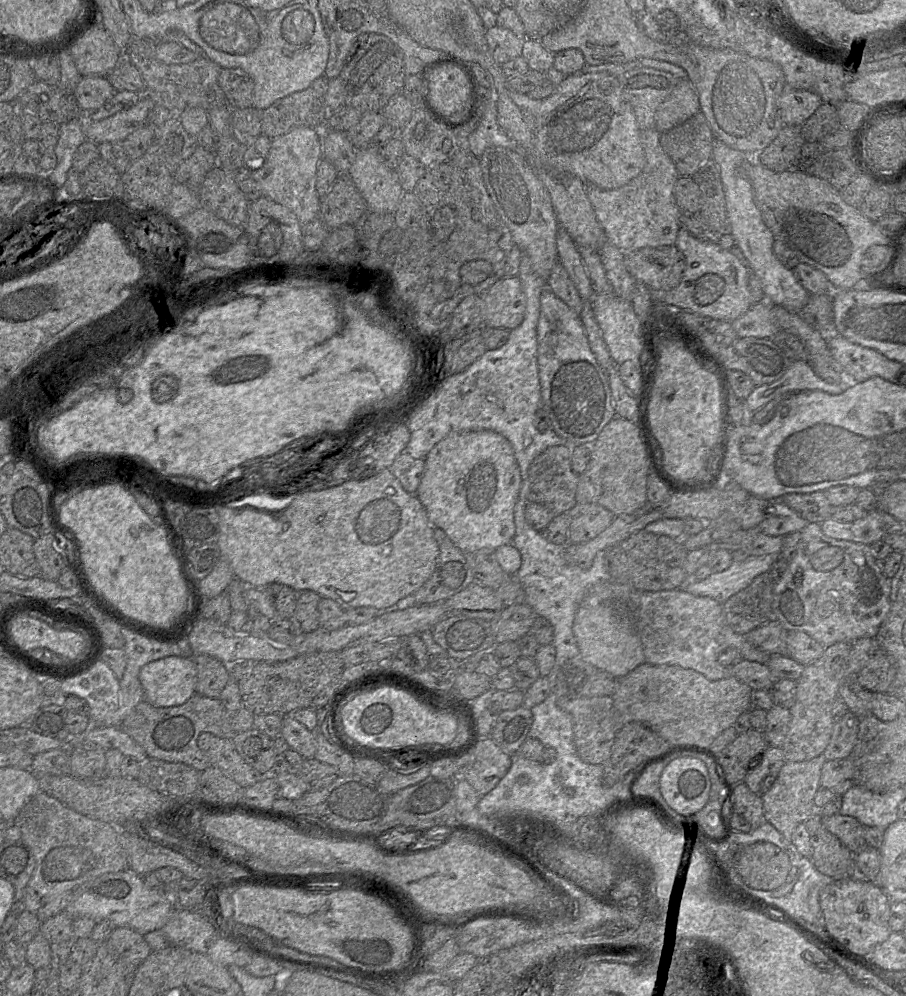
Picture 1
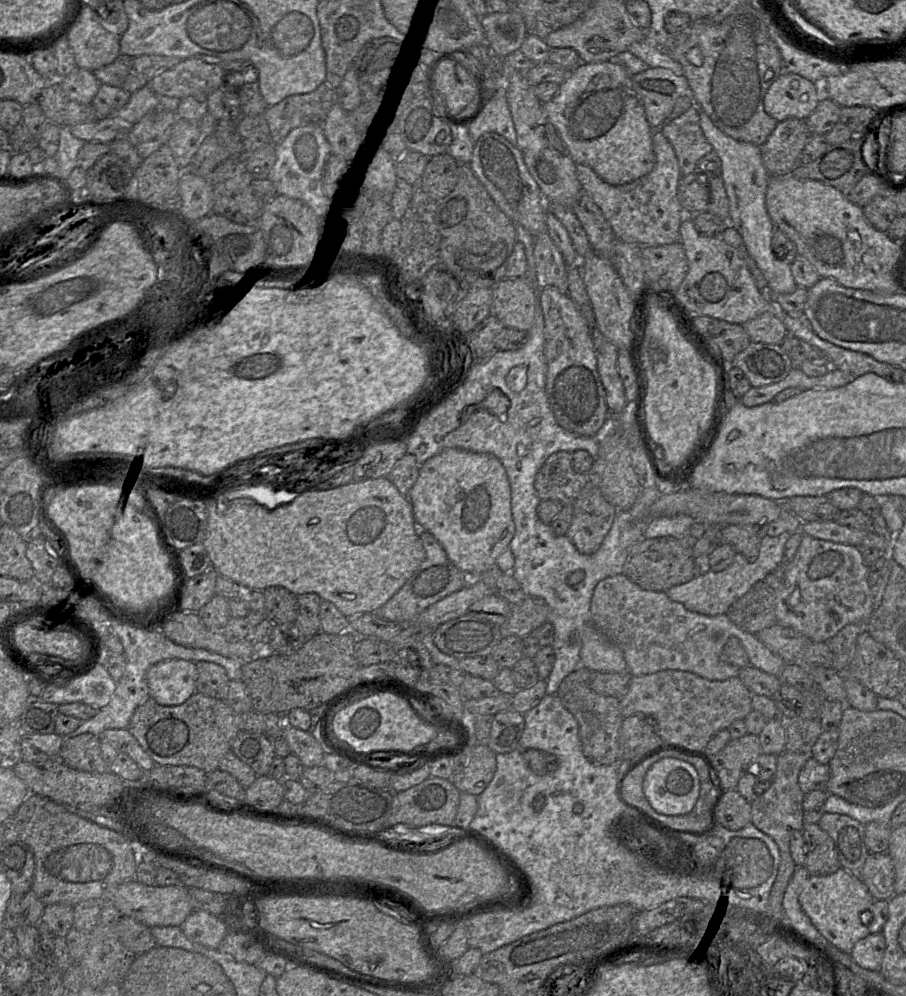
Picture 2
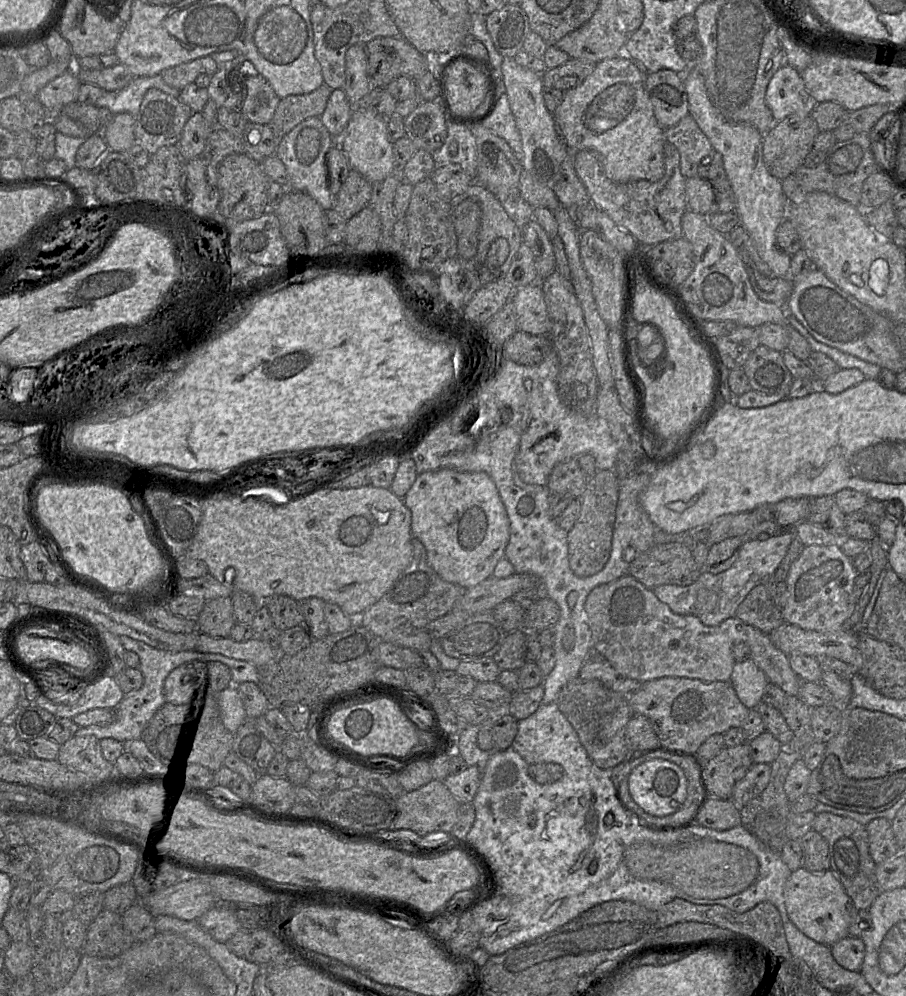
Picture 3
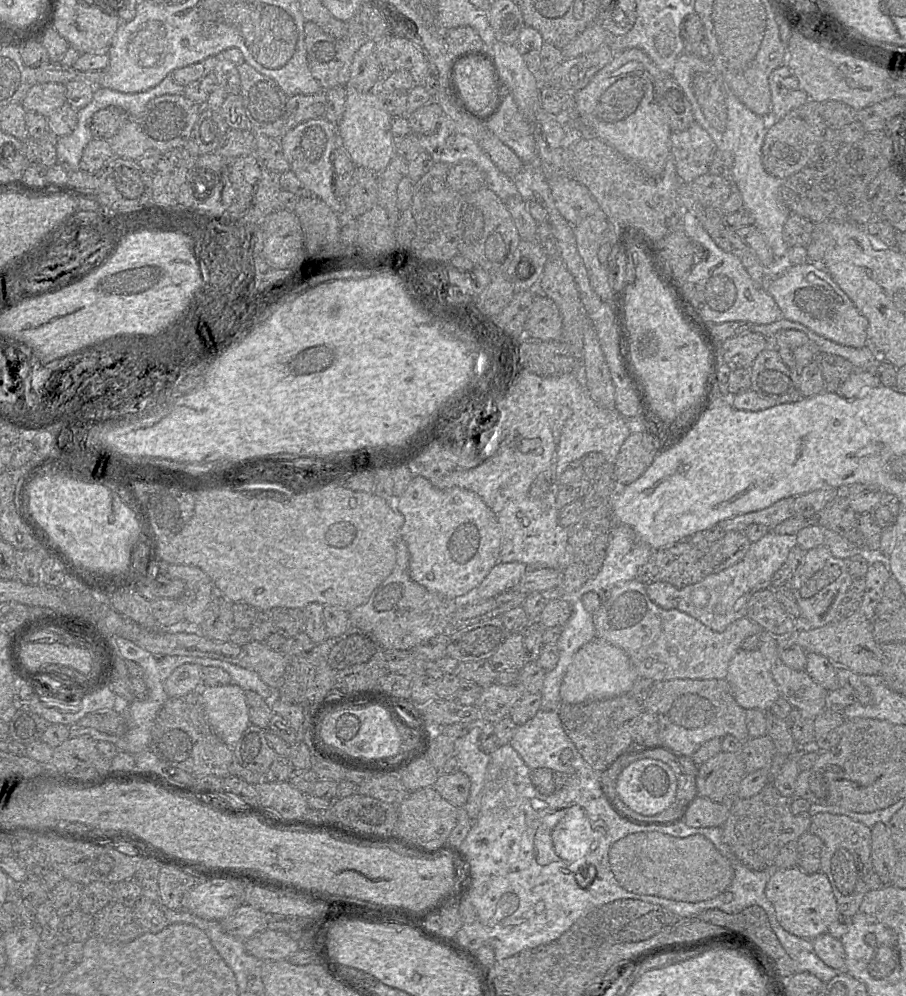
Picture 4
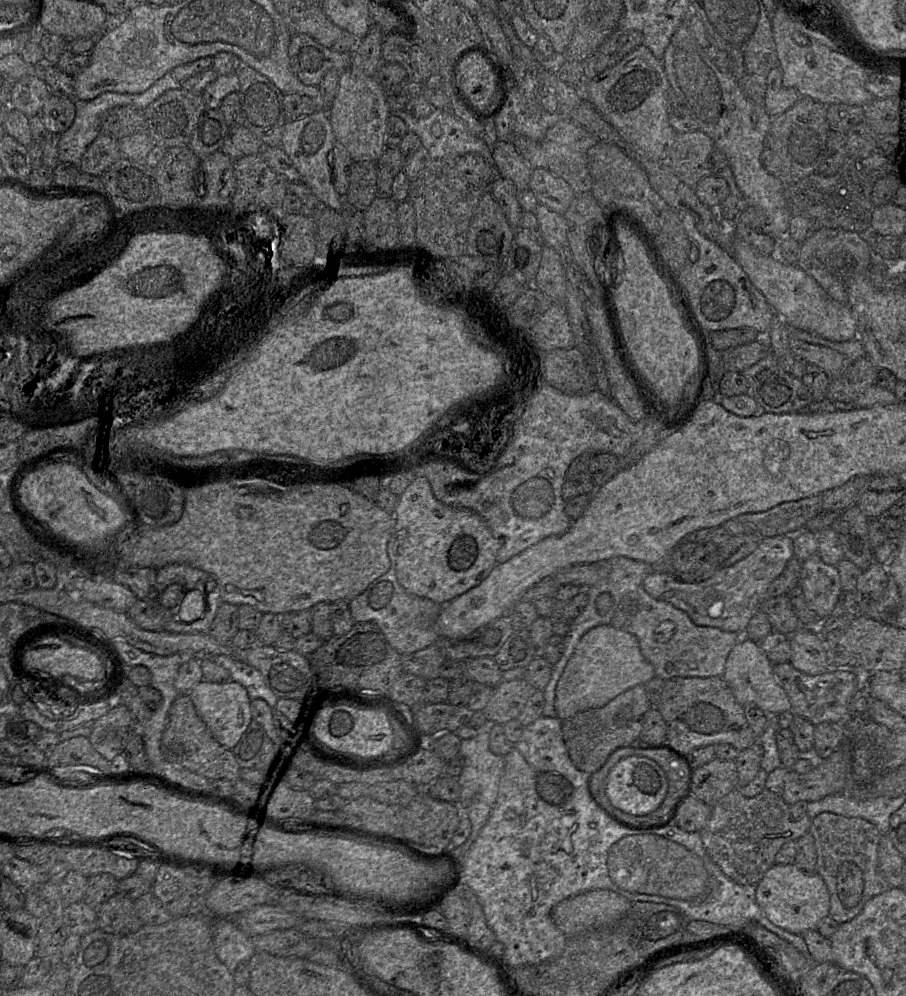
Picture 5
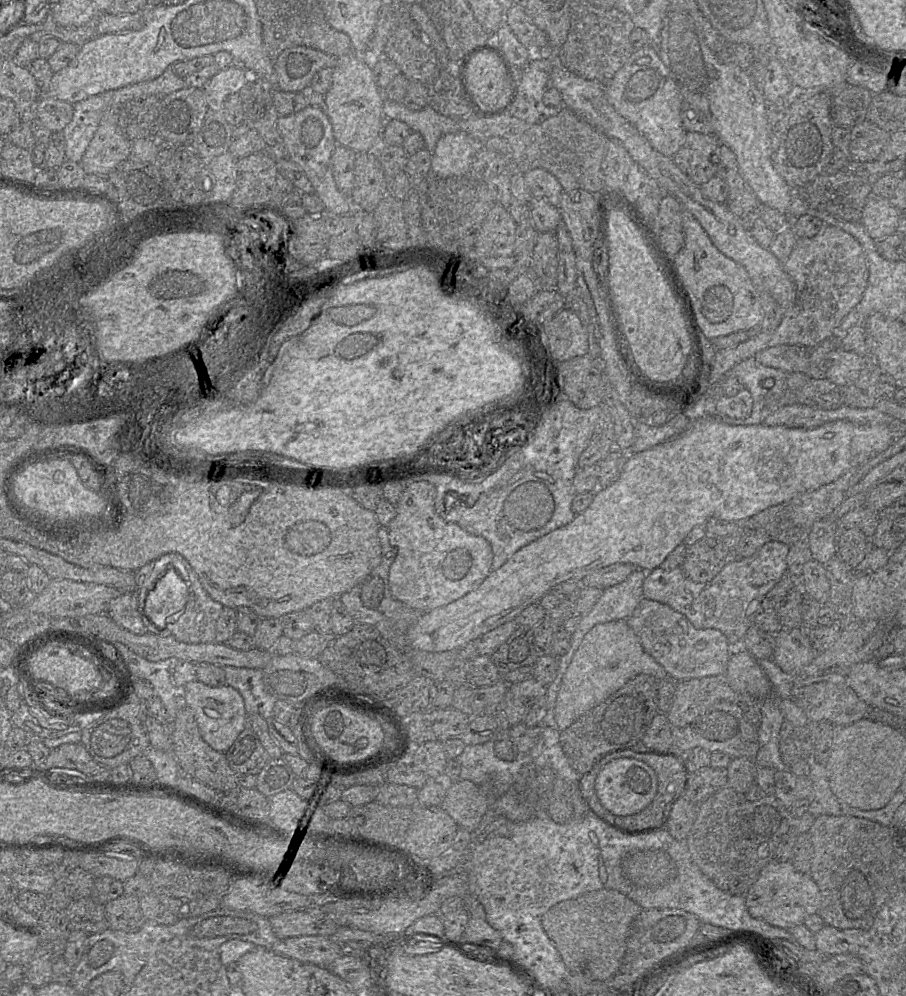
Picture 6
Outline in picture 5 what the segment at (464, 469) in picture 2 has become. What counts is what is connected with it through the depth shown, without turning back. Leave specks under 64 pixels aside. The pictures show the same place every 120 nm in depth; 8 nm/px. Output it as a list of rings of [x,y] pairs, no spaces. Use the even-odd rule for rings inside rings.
[[[425,477],[413,480],[398,497],[393,536],[397,539],[396,578],[411,595],[445,605],[479,585],[496,565],[499,542],[475,512],[438,501]]]

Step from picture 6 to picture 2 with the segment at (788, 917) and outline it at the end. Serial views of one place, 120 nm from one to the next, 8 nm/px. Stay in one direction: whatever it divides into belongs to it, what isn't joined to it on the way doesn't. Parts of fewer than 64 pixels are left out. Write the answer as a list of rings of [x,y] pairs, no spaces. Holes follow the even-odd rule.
[[[840,867],[836,872],[822,876],[810,876],[802,888],[799,896],[799,903],[804,913],[809,917],[817,930],[834,946],[841,951],[850,954],[855,943],[870,934],[868,926],[864,925],[860,919],[863,911],[869,910],[874,897],[868,890],[864,882],[852,875],[849,871]]]

